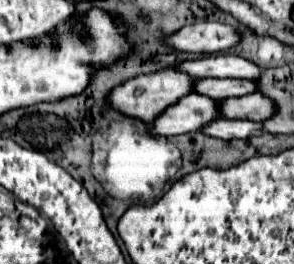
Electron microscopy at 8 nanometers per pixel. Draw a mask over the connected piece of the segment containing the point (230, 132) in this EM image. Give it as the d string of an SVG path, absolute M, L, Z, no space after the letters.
M213 120L209 124L205 124L205 128L201 128L199 132L207 134L207 136L215 136L215 138L223 138L223 140L233 140L233 138L249 138L253 134L261 134L261 124L259 122L249 122L249 120Z

